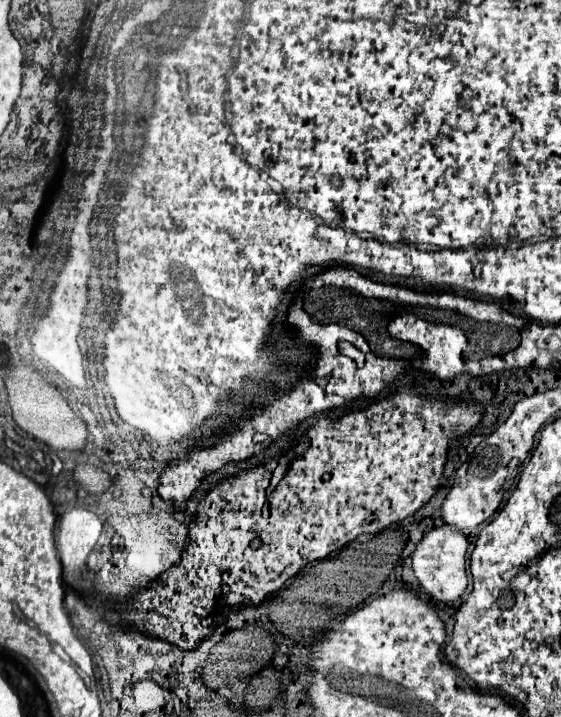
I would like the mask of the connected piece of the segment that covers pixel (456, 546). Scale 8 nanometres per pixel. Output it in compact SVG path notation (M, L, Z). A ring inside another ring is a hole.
M443 524L429 530L413 552L413 570L419 578L421 586L427 594L431 594L439 602L457 600L467 588L467 570L465 570L465 552L467 552L467 538L459 528L453 524Z

